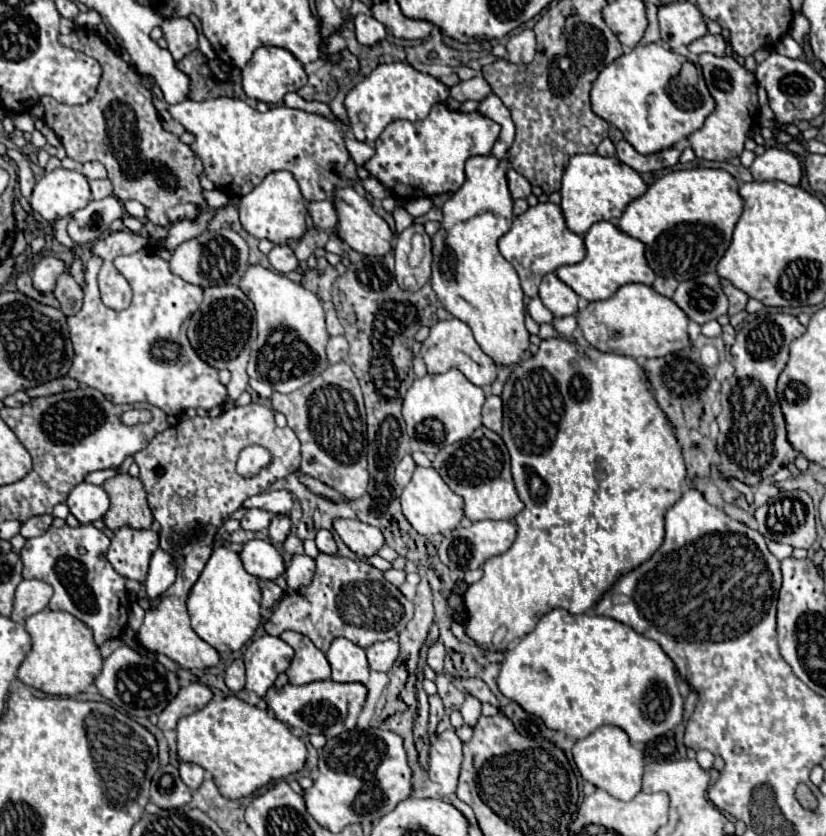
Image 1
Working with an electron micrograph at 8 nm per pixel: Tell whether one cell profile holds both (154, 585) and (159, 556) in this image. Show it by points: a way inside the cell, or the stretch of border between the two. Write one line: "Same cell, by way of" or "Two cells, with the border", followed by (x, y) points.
Same cell, by way of (157, 571)

